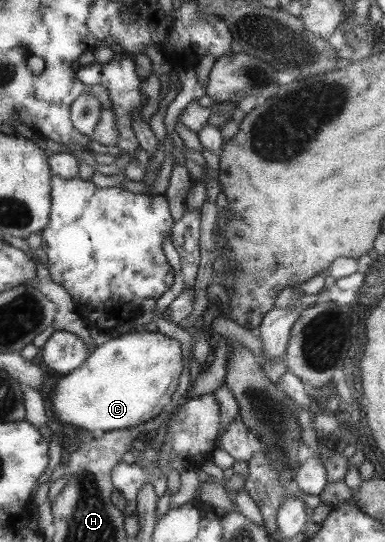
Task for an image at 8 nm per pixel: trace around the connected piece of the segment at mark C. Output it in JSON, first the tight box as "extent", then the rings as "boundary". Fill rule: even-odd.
{"extent":[50,331,182,435],"boundary":[[[130,331],[96,346],[82,367],[58,381],[50,397],[52,413],[58,421],[96,435],[128,430],[162,411],[162,405],[166,405],[174,393],[180,371],[182,351],[178,341],[159,332]]]}

